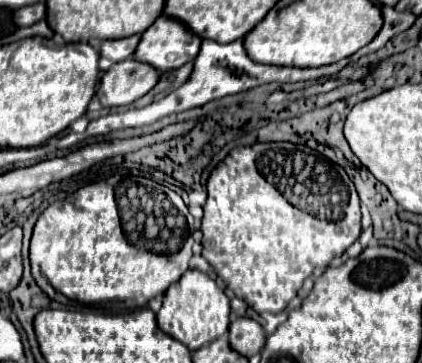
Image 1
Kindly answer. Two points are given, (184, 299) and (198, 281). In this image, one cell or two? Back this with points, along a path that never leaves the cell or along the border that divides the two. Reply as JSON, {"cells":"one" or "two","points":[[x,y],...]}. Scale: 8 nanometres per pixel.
{"cells":"one","points":[[184,297]]}

